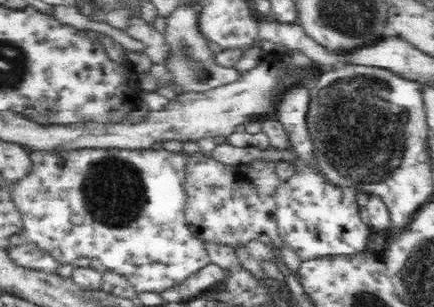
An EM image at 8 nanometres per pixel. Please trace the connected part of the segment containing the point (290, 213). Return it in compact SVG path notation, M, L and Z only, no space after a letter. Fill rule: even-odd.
M291 89L287 91L283 95L275 114L275 118L283 124L283 129L288 135L289 147L287 147L287 150L295 150L297 159L295 159L295 162L287 164L288 173L281 185L276 187L274 215L276 216L279 235L285 246L292 249L301 261L323 256L346 256L367 251L368 241L377 235L361 220L359 209L362 206L363 196L352 188L343 189L341 186L333 185L319 172L316 160L312 155L313 142L306 128L306 113L310 103L309 91L309 89Z

